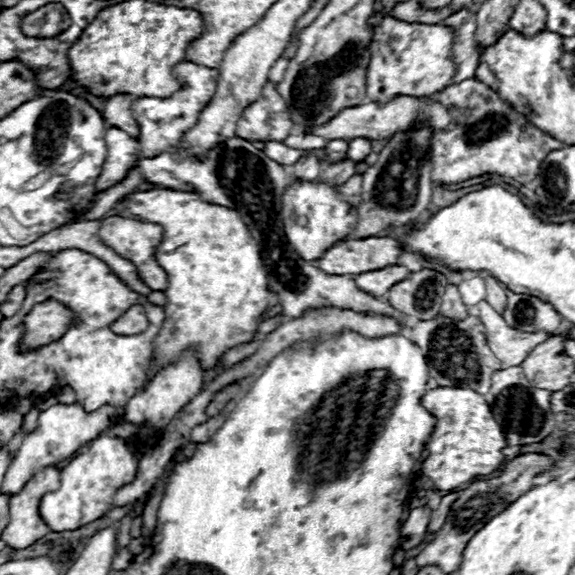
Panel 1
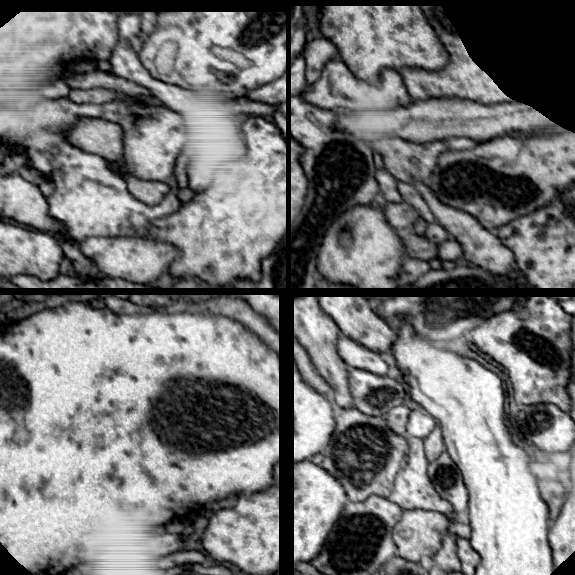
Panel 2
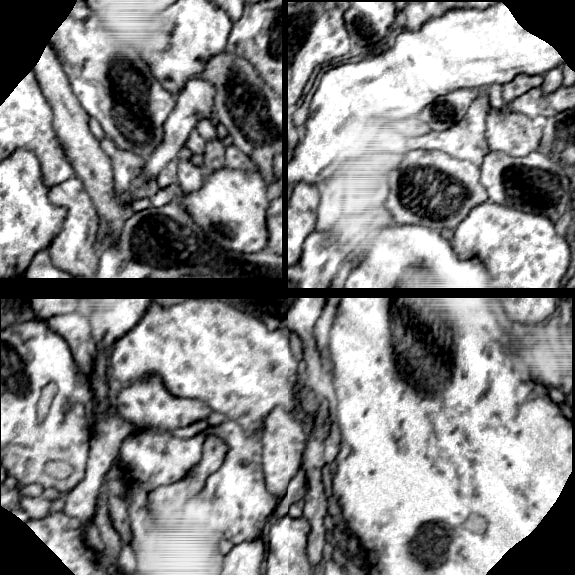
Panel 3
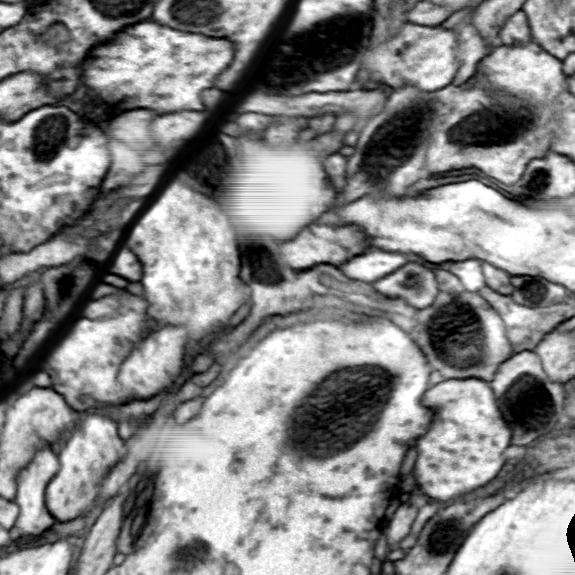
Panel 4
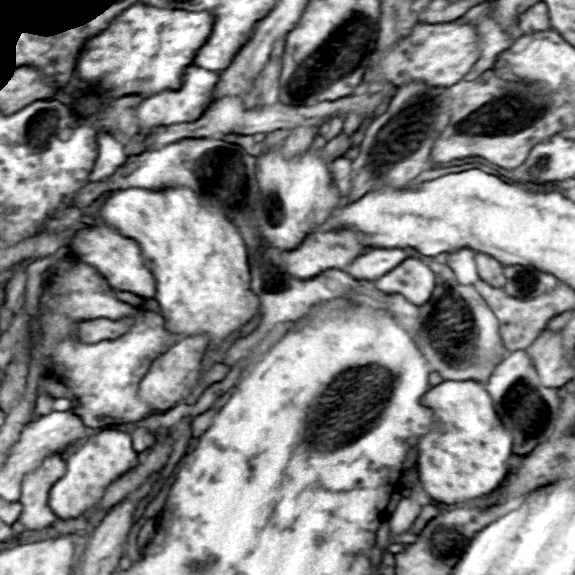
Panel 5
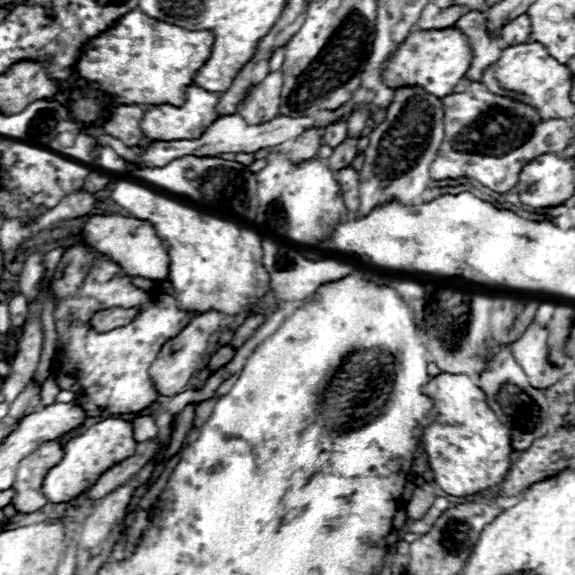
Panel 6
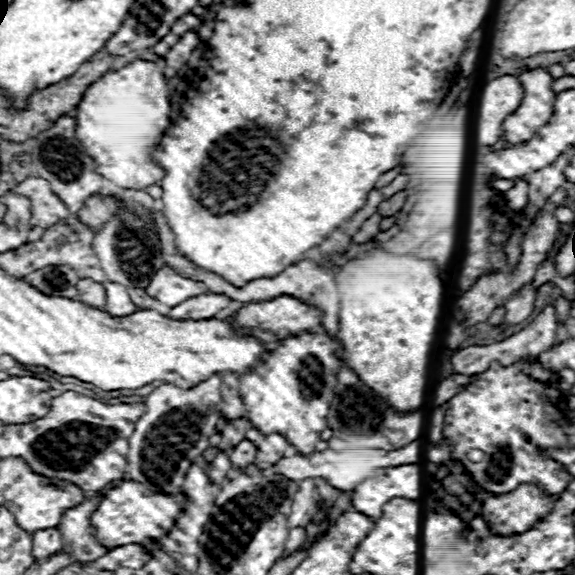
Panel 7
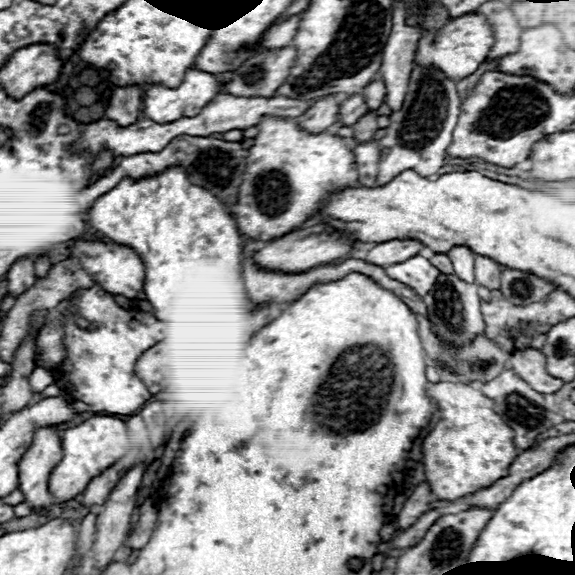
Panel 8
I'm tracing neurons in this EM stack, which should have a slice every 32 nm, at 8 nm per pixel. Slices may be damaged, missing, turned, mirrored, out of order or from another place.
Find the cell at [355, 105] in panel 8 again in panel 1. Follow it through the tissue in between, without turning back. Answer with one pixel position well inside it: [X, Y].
[337, 151]

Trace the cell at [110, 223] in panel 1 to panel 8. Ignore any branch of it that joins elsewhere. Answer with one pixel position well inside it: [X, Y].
[116, 267]

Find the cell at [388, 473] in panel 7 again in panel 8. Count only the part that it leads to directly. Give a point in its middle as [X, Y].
[160, 103]

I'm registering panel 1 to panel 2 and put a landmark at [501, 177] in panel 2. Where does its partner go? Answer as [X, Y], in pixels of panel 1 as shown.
[330, 58]

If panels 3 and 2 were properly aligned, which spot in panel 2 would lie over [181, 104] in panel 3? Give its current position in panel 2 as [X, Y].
[486, 234]

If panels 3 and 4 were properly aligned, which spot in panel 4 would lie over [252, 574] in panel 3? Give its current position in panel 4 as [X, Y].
[51, 433]

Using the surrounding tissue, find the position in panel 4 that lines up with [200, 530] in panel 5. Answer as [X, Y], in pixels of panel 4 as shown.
[188, 516]

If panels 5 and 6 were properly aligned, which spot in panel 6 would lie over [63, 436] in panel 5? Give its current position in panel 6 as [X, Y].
[64, 427]

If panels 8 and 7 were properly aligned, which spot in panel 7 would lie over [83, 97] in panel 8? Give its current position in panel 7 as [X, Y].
[457, 484]

